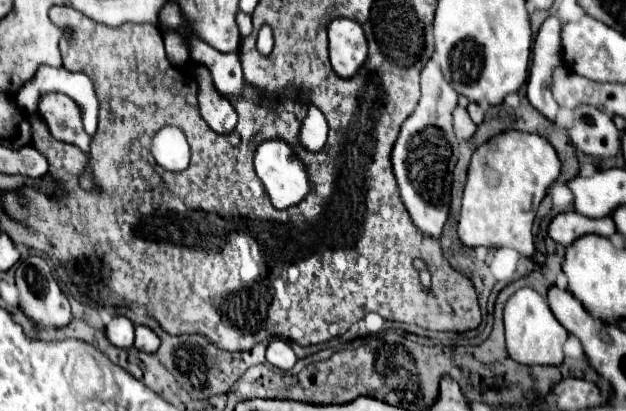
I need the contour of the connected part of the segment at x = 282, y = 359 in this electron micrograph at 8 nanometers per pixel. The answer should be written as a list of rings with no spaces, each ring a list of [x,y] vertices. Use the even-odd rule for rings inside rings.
[[[276,337],[276,339],[272,339],[272,341],[268,343],[266,359],[268,359],[274,367],[288,371],[288,369],[294,367],[294,363],[296,363],[298,357],[296,357],[296,353],[292,351],[292,347],[290,347],[290,343],[288,343],[286,339]]]

